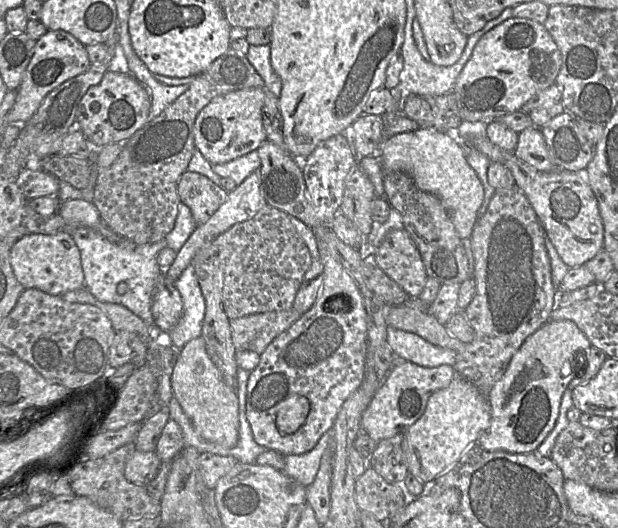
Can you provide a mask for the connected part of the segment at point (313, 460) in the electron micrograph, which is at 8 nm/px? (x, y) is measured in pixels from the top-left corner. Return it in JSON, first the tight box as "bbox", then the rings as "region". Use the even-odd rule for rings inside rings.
{"bbox":[284,429,332,486],"region":[[[332,429],[326,431],[317,445],[309,452],[300,455],[286,455],[284,472],[303,486],[309,486],[315,480],[323,454],[331,447]]]}

